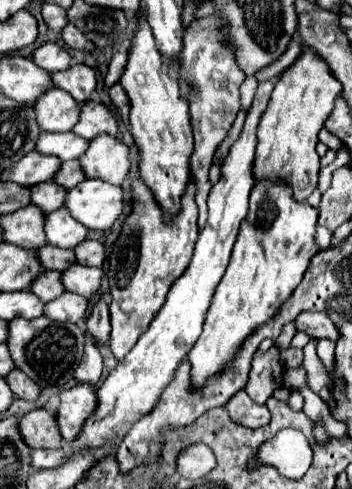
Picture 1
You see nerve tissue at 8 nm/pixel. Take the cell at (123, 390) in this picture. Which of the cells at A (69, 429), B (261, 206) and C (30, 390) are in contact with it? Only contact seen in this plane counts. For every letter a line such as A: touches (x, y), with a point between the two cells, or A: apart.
A: touches (88, 417)
B: touches (225, 269)
C: apart

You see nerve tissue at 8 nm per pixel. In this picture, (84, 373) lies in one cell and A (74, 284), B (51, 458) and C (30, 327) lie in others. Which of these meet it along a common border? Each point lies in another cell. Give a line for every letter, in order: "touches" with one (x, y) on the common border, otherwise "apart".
A: apart
B: apart
C: touches (82, 355)

